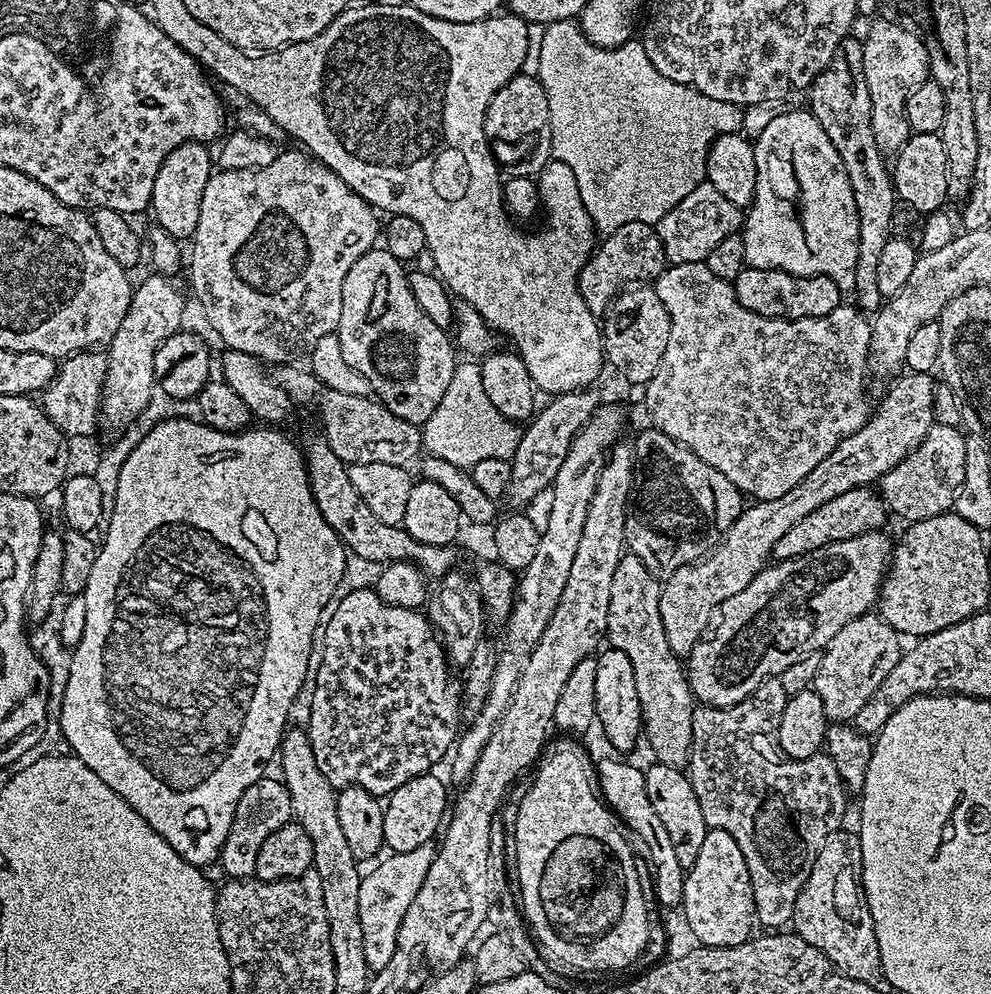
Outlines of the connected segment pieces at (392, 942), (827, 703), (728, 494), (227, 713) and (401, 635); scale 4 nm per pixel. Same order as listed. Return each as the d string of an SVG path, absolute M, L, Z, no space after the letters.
M431 843L418 846L418 850L392 852L379 861L381 864L373 872L363 873L358 890L358 918L362 922L362 954L369 973L380 972L382 966L394 958L402 918L406 918L406 910L410 910L410 902L414 902L414 894L422 890L422 882L426 882L426 874L430 874L436 849L437 845Z
M875 611L856 616L829 642L820 656L818 674L812 688L822 698L822 710L826 710L829 722L855 721L858 710L866 706L867 700L882 686L886 674L894 670L902 651L901 633L895 632Z
M648 426L634 440L632 474L634 491L626 514L624 543L657 578L667 578L674 570L703 560L746 507L745 493L726 474L702 462L655 426Z
M190 419L164 420L146 432L145 436L137 442L136 448L130 450L126 460L119 464L116 509L113 518L110 519L109 534L103 537L102 543L99 545L94 570L90 570L90 582L86 582L82 593L86 598L86 630L82 634L82 642L78 642L78 646L71 649L70 676L66 685L65 698L62 699L60 716L62 734L66 738L66 742L69 743L71 755L77 756L82 762L86 762L86 766L90 766L90 770L94 770L94 774L98 774L98 778L102 778L102 782L106 782L106 786L110 786L110 790L114 790L114 794L122 797L135 812L142 814L142 818L146 818L148 825L158 834L162 834L162 838L166 838L166 842L170 842L170 846L174 846L174 850L182 859L197 866L205 866L204 864L210 863L211 860L212 863L219 861L220 851L226 842L226 834L230 834L230 822L234 822L234 810L238 806L242 794L265 775L264 763L271 756L273 759L279 753L280 741L283 740L284 733L290 724L288 711L290 710L291 700L295 698L299 687L303 684L307 663L310 661L310 654L314 649L312 635L315 632L317 635L322 624L322 617L329 605L333 603L338 592L338 585L341 583L344 574L346 557L344 543L340 541L338 534L334 534L334 530L330 530L326 518L322 518L322 514L314 502L312 491L308 485L308 469L304 466L304 453L301 445L297 441L295 444L284 432L287 431L276 426L249 426L242 432L223 432L222 430L214 430L209 424L200 420Z
M371 587L362 588L353 592L344 592L335 601L334 607L327 613L326 623L322 628L322 636L323 632L324 644L321 643L318 648L321 652L321 665L318 669L313 709L310 710L306 731L310 738L310 746L314 750L314 762L318 762L318 770L322 770L326 782L330 782L332 787L337 790L355 786L366 790L374 797L386 798L391 792L398 790L398 786L402 786L402 782L410 782L410 778L415 776L429 775L435 769L432 767L444 755L445 759L453 751L458 739L458 733L462 728L462 713L461 685L458 683L457 677L455 680L448 673L448 670L450 671L450 663L448 657L445 656L445 648L438 639L438 633L432 627L427 615L415 608L390 606L386 602L382 602L382 598L378 598L378 594Z

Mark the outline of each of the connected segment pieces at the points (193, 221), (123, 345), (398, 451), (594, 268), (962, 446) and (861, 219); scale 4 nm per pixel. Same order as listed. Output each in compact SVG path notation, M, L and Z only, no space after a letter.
M189 142L178 146L170 152L166 158L166 162L162 162L162 166L158 170L158 178L154 178L150 212L156 215L155 223L160 228L166 230L166 234L170 234L175 240L181 242L187 241L187 236L189 239L196 235L198 218L202 210L202 194L206 194L206 182L212 177L214 171L213 153L211 151L208 153L204 148L207 147L200 142Z
M151 274L141 284L135 285L130 310L122 318L122 326L106 345L108 365L104 389L100 399L100 420L112 428L124 430L140 415L150 402L151 392L158 385L154 374L154 354L158 346L175 332L181 331L184 320L184 296L176 289L176 280L159 274Z
M284 366L279 369L278 383L286 390L293 405L312 404L316 400L316 412L324 423L322 434L330 442L330 450L342 458L346 465L362 462L386 462L399 468L411 465L411 460L422 452L421 429L390 414L386 406L372 396L342 394L342 390L330 390L304 366Z
M626 222L626 226L618 226L599 241L598 247L582 266L578 286L586 306L600 318L608 311L610 301L619 296L625 286L655 281L665 267L662 238L655 227L646 222Z
M933 423L928 437L879 480L878 491L889 513L897 512L904 522L915 522L934 518L955 505L956 492L966 474L966 436L957 428Z
M849 34L834 50L834 58L812 79L807 89L807 107L814 118L826 130L826 138L834 142L834 150L838 150L838 158L842 158L842 166L846 166L846 174L850 178L850 190L854 190L854 206L858 206L858 266L854 266L854 304L865 314L875 314L880 310L882 297L878 290L878 262L882 258L882 249L886 242L893 239L892 219L896 216L898 197L896 185L892 182L892 174L886 158L878 150L878 142L874 142L874 130L870 126L870 90L866 90L866 74L862 70L863 43Z

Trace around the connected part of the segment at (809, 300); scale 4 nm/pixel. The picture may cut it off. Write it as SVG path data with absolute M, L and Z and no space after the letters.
M744 267L738 278L731 281L738 302L754 314L769 316L775 320L801 320L802 318L822 318L830 310L840 307L842 294L834 282L825 276L791 276L781 268Z

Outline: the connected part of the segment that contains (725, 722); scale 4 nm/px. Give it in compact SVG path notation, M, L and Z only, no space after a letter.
M769 678L734 706L701 707L699 718L692 721L692 731L700 734L704 728L704 737L693 739L686 769L694 794L698 794L698 806L702 806L702 818L706 818L709 828L726 830L726 834L738 842L738 850L742 850L742 858L746 858L746 870L750 870L756 919L768 930L783 929L791 921L798 894L802 894L810 878L810 870L814 870L818 850L826 846L826 838L830 838L833 832L841 831L843 824L840 823L844 820L850 799L848 789L831 762L824 764L824 772L808 772L809 761L790 758L782 750L778 742L778 726L787 701L788 695L786 690L782 690L782 682L778 678Z

